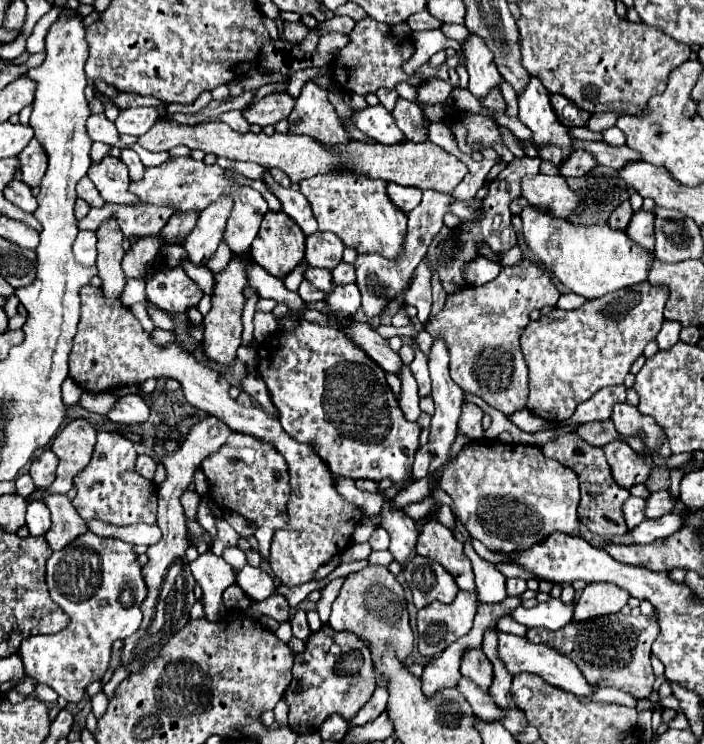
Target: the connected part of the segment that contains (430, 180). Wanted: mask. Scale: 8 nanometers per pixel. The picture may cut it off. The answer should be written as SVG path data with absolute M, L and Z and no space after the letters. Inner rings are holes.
M158 119L154 127L138 137L138 143L148 151L170 151L176 145L186 145L190 149L202 149L204 153L214 153L218 157L228 157L234 161L252 161L266 169L278 167L282 169L292 183L298 183L302 179L314 177L318 173L328 173L334 169L356 169L360 173L370 175L372 179L384 179L398 185L412 185L418 189L432 189L440 193L450 193L466 175L466 165L460 163L454 155L446 153L442 147L428 143L400 143L396 147L392 145L380 145L380 143L360 143L350 141L348 145L338 147L324 147L322 143L314 139L304 139L300 135L288 135L288 133L236 133L222 121L208 121L198 125L182 125L176 121L162 121Z

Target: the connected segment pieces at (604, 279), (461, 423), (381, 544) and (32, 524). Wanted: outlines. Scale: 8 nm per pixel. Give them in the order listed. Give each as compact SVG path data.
M524 207L522 213L524 239L530 251L556 275L556 279L570 291L594 299L610 291L618 291L648 279L648 271L654 253L632 241L624 231L616 231L610 225L572 225L566 219L556 219L538 207Z
M474 403L462 405L462 415L458 419L458 435L466 435L470 439L482 439L482 415L484 411Z
M382 527L376 529L376 531L372 533L372 537L370 537L370 545L372 545L374 551L376 551L376 549L388 549L388 545L390 545L388 533L386 533Z
M30 501L28 513L26 513L26 527L32 537L42 537L50 529L50 513L48 507L44 507L38 501Z

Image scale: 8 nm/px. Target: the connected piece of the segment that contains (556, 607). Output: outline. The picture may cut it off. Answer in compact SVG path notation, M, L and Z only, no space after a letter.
M550 599L546 603L538 603L532 609L516 607L516 611L512 611L512 617L528 629L530 627L546 627L550 631L556 631L572 621L574 603L566 605L560 599Z

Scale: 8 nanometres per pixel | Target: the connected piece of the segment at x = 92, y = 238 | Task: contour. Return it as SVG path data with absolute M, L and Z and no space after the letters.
M80 231L74 241L74 255L84 265L96 263L96 233L94 231Z

